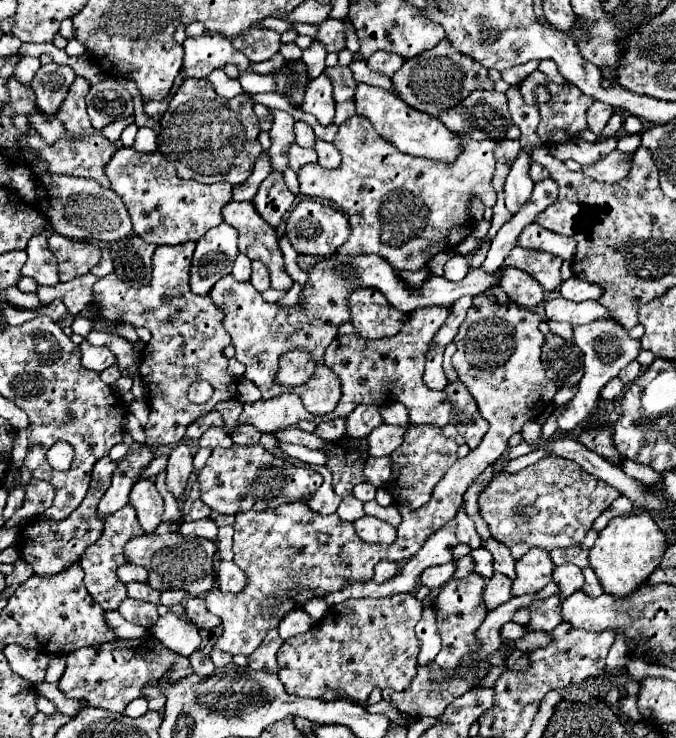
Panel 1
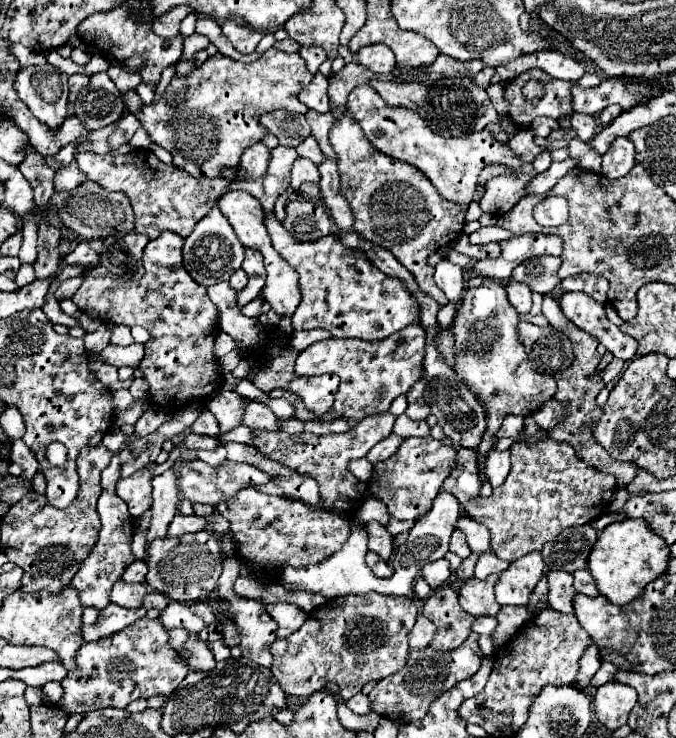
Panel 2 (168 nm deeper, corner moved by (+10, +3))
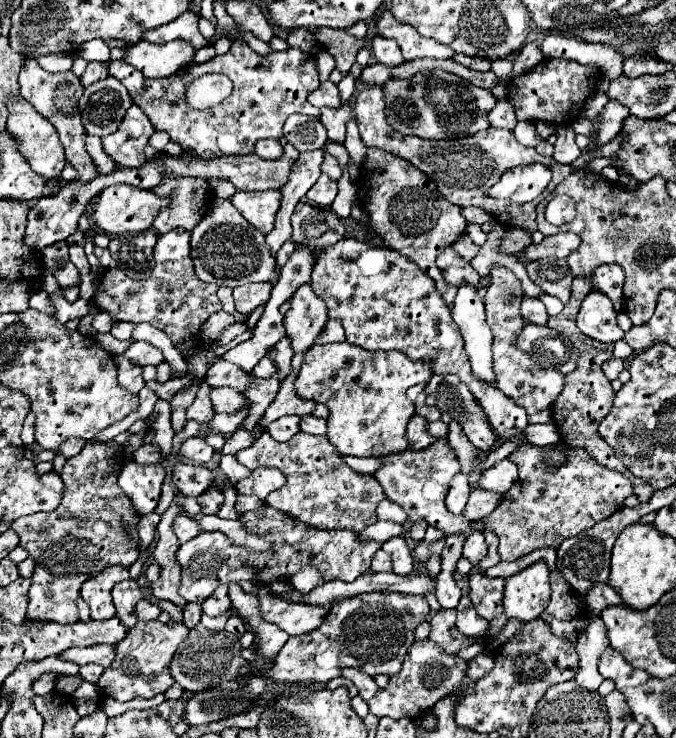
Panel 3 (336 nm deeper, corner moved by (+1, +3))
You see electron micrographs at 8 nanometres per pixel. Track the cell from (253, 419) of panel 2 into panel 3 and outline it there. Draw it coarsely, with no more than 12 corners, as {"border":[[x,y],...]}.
{"border":[[227,386],[211,388],[215,412],[231,414],[249,406],[245,394]]}

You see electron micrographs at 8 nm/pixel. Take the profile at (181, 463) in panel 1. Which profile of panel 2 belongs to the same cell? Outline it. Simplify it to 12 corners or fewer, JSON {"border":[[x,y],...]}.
{"border":[[174,470],[152,478],[154,502],[148,542],[164,538],[178,512]]}

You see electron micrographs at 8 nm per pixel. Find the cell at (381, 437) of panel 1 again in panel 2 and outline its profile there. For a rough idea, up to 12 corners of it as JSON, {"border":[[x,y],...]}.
{"border":[[398,416],[392,434],[400,438],[428,436],[426,420]]}

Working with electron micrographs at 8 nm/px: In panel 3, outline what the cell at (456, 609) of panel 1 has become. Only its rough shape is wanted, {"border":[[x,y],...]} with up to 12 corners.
{"border":[[455,610],[429,620],[429,638],[447,654],[471,646],[455,626]]}

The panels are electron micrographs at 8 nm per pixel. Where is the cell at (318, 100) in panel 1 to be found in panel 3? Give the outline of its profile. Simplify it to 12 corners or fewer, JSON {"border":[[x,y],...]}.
{"border":[[331,80],[311,92],[309,102],[317,108],[339,108],[339,90]]}

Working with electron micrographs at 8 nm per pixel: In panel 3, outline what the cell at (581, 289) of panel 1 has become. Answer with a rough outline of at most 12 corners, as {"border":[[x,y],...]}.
{"border":[[617,264],[593,272],[595,290],[613,302],[623,296],[625,272]]}

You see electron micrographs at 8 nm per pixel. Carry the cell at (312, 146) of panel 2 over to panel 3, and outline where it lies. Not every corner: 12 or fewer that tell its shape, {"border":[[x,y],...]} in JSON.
{"border":[[329,154],[323,160],[323,172],[331,180],[339,180],[343,170]]}

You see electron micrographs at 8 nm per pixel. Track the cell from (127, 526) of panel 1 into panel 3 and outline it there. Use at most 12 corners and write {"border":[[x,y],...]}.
{"border":[[105,568],[87,580],[81,598],[91,608],[91,618],[115,616],[111,588],[129,580],[129,570]]}

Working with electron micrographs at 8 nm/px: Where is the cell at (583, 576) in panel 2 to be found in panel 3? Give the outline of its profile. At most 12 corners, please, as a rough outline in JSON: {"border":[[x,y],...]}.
{"border":[[595,584],[587,594],[589,614],[621,606],[621,596],[609,584]]}

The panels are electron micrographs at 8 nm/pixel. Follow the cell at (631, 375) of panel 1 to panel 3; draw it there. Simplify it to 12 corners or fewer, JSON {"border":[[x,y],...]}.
{"border":[[611,358],[603,362],[603,372],[609,380],[615,380],[625,360]]}

